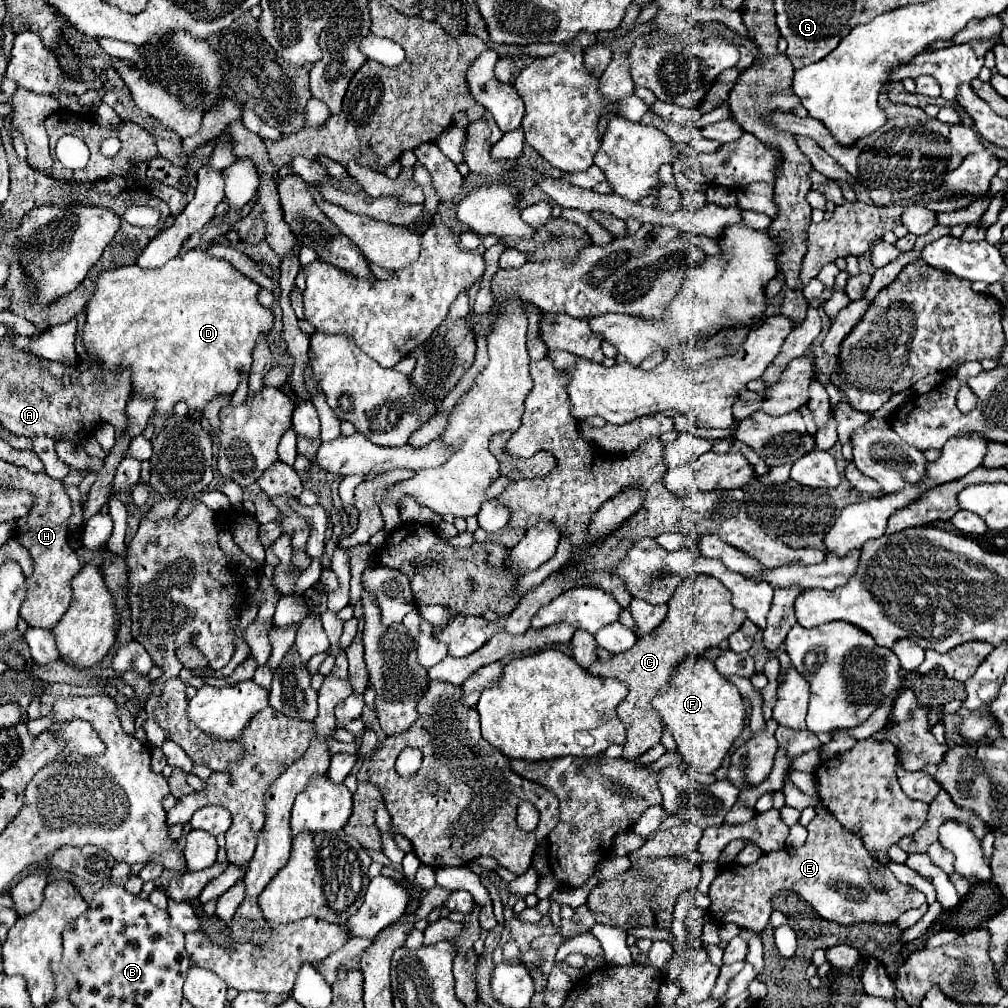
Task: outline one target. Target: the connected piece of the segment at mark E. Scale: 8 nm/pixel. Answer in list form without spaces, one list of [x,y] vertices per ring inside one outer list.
[[[831,814],[815,816],[807,826],[808,837],[801,848],[781,848],[775,852],[765,852],[761,858],[749,866],[739,866],[731,864],[719,870],[715,880],[709,886],[709,914],[715,922],[719,924],[737,924],[739,928],[747,928],[753,932],[763,932],[765,924],[769,922],[769,914],[773,912],[771,908],[771,898],[781,892],[781,890],[795,890],[803,900],[807,900],[815,912],[831,922],[837,924],[861,924],[861,922],[871,922],[871,924],[889,924],[895,922],[903,912],[911,908],[919,908],[925,902],[925,894],[915,890],[913,886],[901,884],[893,872],[885,866],[875,862],[863,848],[861,840],[853,834],[847,834]]]

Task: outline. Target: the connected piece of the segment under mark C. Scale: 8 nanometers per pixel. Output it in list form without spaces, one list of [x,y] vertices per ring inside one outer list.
[[[689,578],[681,582],[681,586],[673,592],[673,598],[669,598],[667,602],[669,612],[653,632],[641,636],[631,650],[613,656],[609,662],[597,660],[589,668],[593,676],[617,678],[629,690],[625,700],[617,706],[617,716],[627,726],[627,740],[623,744],[621,758],[635,760],[637,756],[645,754],[649,748],[659,744],[663,722],[661,716],[653,710],[651,700],[669,688],[669,678],[673,676],[673,670],[685,658],[703,656],[705,650],[719,646],[723,640],[727,640],[733,632],[741,628],[747,614],[743,610],[735,610],[729,600],[729,590],[725,590],[725,586],[715,578]]]

